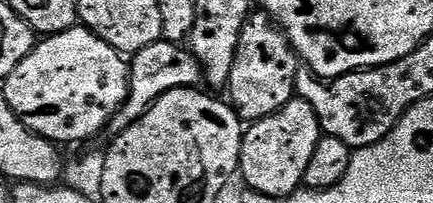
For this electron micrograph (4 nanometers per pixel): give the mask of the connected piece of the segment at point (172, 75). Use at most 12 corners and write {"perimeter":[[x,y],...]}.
{"perimeter":[[171,40],[133,53],[111,137],[164,94],[203,83],[202,63]]}

